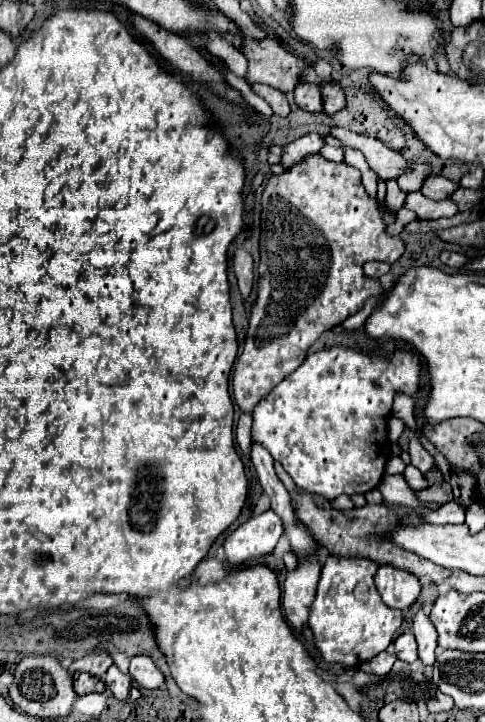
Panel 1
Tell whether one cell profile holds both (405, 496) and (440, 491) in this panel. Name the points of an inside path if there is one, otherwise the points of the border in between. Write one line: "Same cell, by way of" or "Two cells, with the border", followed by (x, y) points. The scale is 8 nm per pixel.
Two cells, with the border (416, 493), (416, 495), (419, 497), (419, 500), (424, 500), (425, 502), (430, 503), (441, 503), (442, 505)

